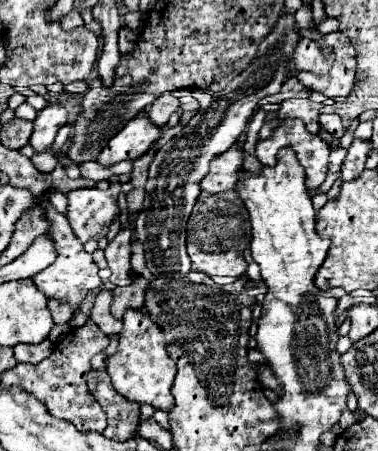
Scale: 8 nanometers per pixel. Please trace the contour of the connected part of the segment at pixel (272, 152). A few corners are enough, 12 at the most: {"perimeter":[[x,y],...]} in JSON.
{"perimeter":[[284,120],[256,144],[256,158],[276,166],[284,146],[306,170],[306,188],[328,174],[328,144],[302,120]]}

